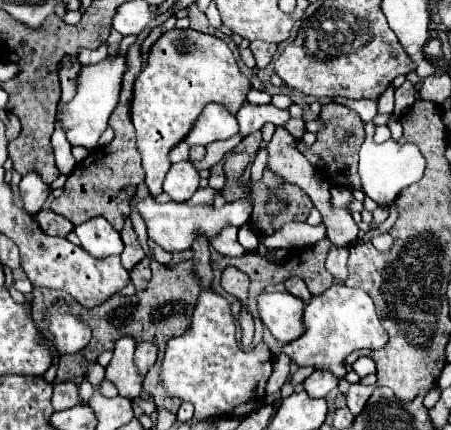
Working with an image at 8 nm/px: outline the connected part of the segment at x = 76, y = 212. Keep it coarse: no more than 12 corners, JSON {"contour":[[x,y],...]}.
{"contour":[[140,42],[126,54],[116,132],[76,164],[52,210],[74,226],[104,216],[120,232],[118,196],[146,180],[130,120],[142,70]]}

